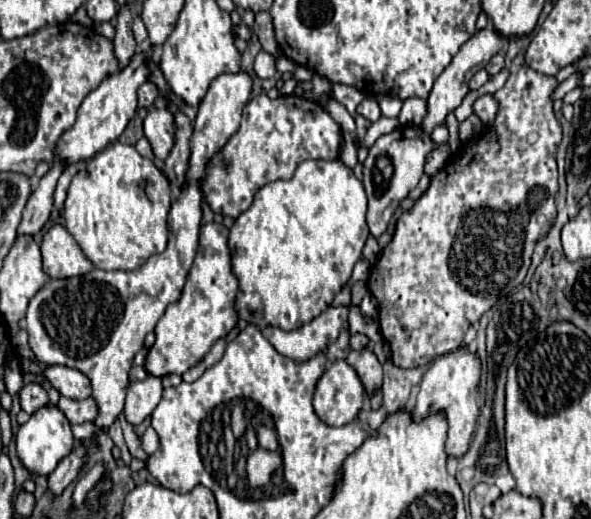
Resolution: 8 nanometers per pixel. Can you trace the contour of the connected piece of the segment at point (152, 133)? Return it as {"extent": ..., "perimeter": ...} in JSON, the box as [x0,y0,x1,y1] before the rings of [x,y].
{"extent":[144,109,174,159],"perimeter":[[[152,109],[144,119],[144,135],[158,159],[166,159],[174,147],[174,117],[168,109]]]}

